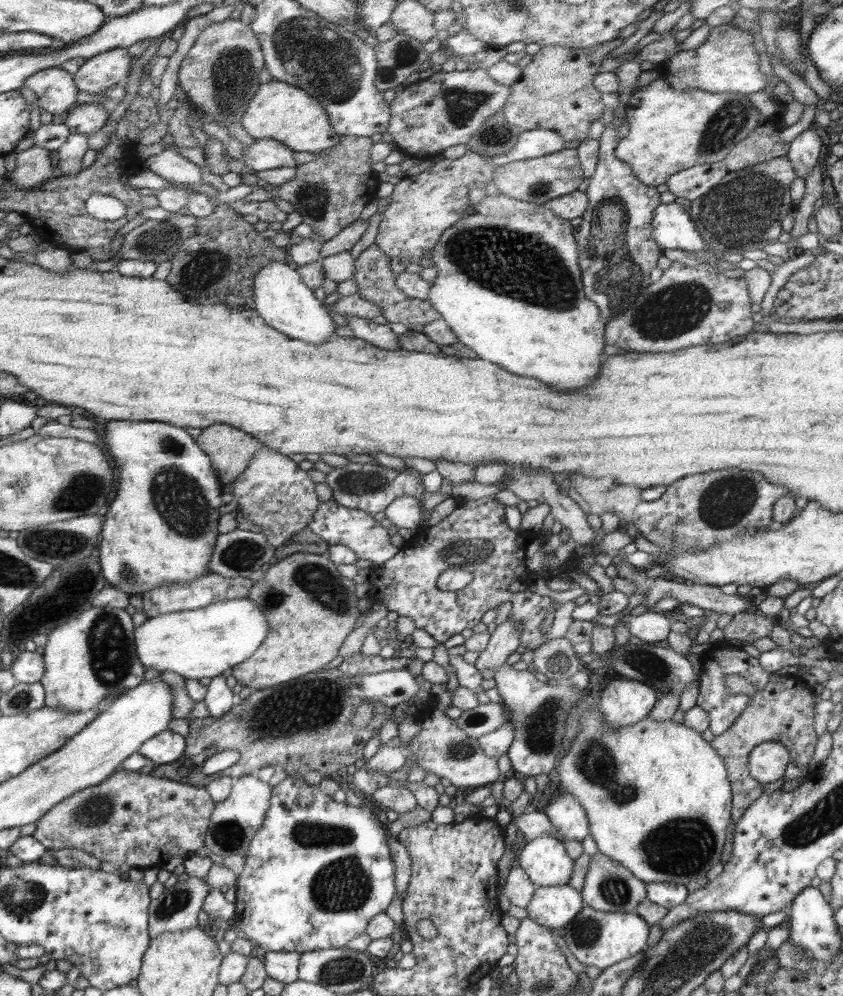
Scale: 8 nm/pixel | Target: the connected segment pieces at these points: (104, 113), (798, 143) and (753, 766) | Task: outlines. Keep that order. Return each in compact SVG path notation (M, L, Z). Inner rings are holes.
M82 103L76 104L66 116L64 124L68 126L71 134L94 134L102 129L108 120L108 111L104 104Z
M814 128L804 130L789 142L788 153L785 156L792 162L797 178L805 179L805 175L819 163L822 148L821 132Z
M763 742L751 751L751 757L748 758L748 770L751 771L752 778L766 784L766 782L780 780L790 760L791 756L788 756L788 750L783 744Z

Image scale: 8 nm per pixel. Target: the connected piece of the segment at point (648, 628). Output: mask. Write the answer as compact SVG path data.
M649 610L642 615L627 615L630 635L646 643L667 641L671 634L671 623L662 613Z

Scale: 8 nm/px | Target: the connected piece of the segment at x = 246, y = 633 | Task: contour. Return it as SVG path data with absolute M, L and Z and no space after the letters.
M250 598L222 600L199 610L148 617L136 628L136 653L139 662L150 670L180 674L184 679L214 679L248 661L266 641L269 632L266 615Z

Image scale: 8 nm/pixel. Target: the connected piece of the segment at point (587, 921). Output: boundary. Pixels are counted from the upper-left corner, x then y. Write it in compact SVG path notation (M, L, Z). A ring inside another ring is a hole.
M585 904L579 916L564 926L560 932L565 937L570 952L582 964L596 966L602 970L643 952L647 948L649 928L648 922L636 912L604 912Z

